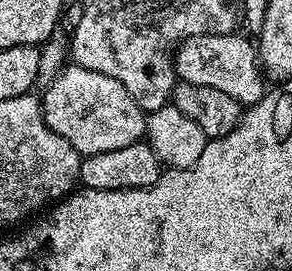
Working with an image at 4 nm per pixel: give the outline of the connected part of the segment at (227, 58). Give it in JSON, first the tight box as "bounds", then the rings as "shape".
{"bounds":[175,33,267,105],"shape":[[[241,33],[192,35],[176,48],[175,66],[180,82],[211,85],[211,89],[220,89],[227,93],[227,97],[235,97],[242,105],[258,103],[267,90],[267,79],[261,70],[254,40],[244,39]]]}

